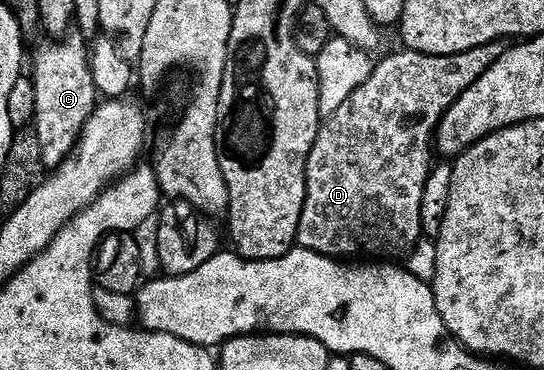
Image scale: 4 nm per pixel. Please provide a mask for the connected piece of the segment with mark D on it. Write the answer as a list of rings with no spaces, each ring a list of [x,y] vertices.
[[[493,41],[484,47],[476,47],[472,51],[456,55],[424,55],[401,51],[402,53],[394,53],[391,57],[384,58],[382,62],[379,60],[367,81],[356,87],[356,91],[352,91],[352,95],[348,95],[348,99],[344,99],[344,103],[340,103],[340,107],[336,107],[336,111],[329,114],[318,128],[316,143],[308,155],[306,164],[306,198],[297,229],[297,244],[303,249],[312,250],[313,253],[335,259],[345,258],[344,255],[394,255],[402,251],[409,252],[422,237],[420,205],[423,202],[425,181],[432,168],[430,149],[432,153],[432,142],[435,140],[442,116],[446,114],[448,107],[452,107],[452,103],[456,103],[456,99],[460,99],[460,95],[464,95],[464,91],[468,91],[468,87],[472,87],[472,83],[476,83],[476,79],[480,79],[480,75],[484,75],[484,71],[488,71],[488,67],[492,67],[492,63],[496,63],[505,55],[506,50],[507,46],[503,42]]]

